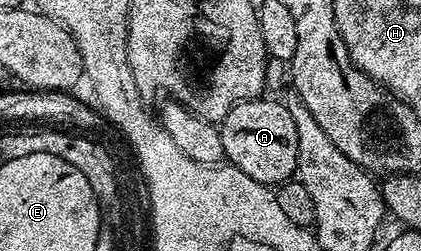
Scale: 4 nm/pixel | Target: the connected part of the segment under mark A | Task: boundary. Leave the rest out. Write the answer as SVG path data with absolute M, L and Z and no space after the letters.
M243 100L240 104L235 104L226 114L224 120L219 121L220 137L222 138L222 148L224 150L224 160L229 165L242 174L254 178L254 182L267 184L269 186L279 186L295 177L298 172L300 155L298 154L298 130L294 118L290 116L287 103L279 104L276 100Z

